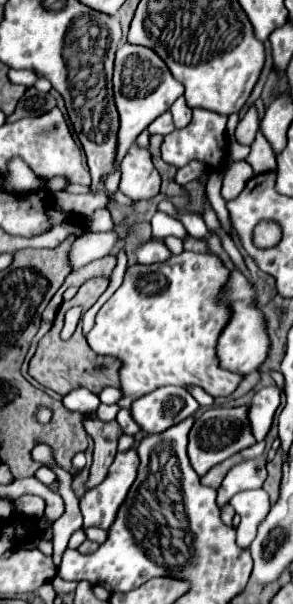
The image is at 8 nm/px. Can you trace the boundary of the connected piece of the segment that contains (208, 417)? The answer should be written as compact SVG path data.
M212 407L206 409L196 421L194 427L190 429L188 435L188 457L190 457L190 465L192 469L202 477L206 475L206 471L214 465L218 465L220 461L228 459L230 455L250 447L254 443L254 437L250 433L250 425L248 425L248 415L246 415L248 407L236 407L236 409L224 409L224 407Z

